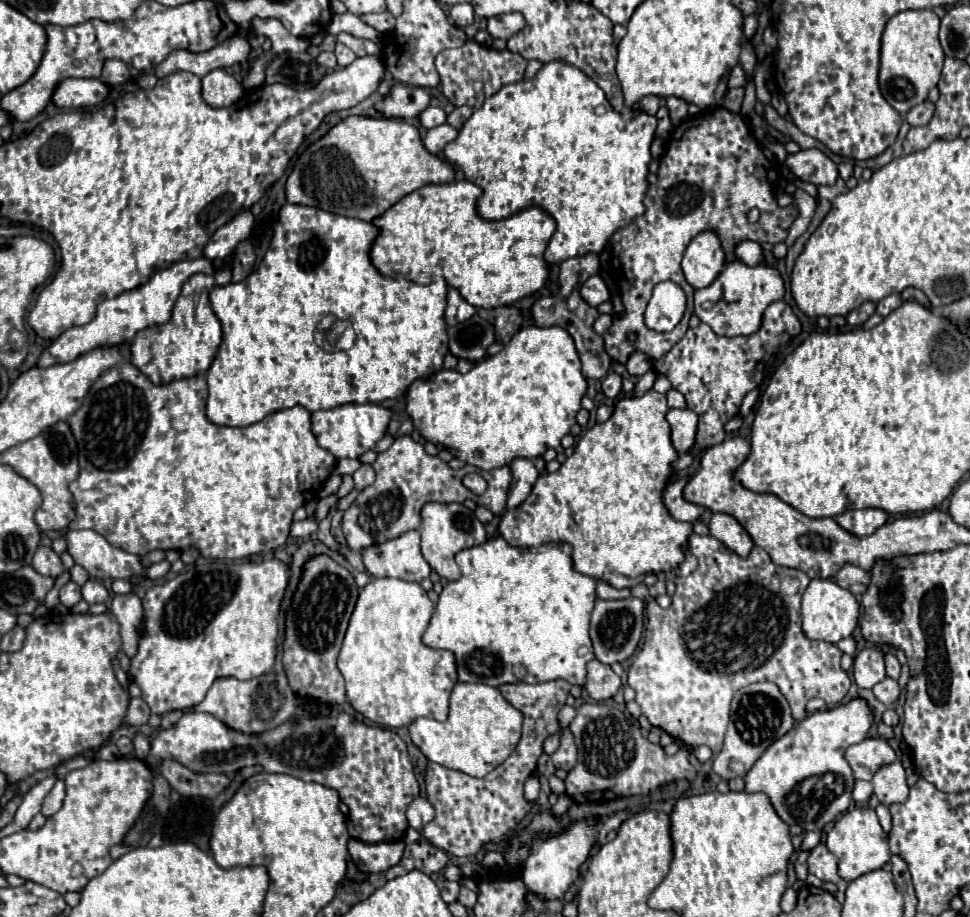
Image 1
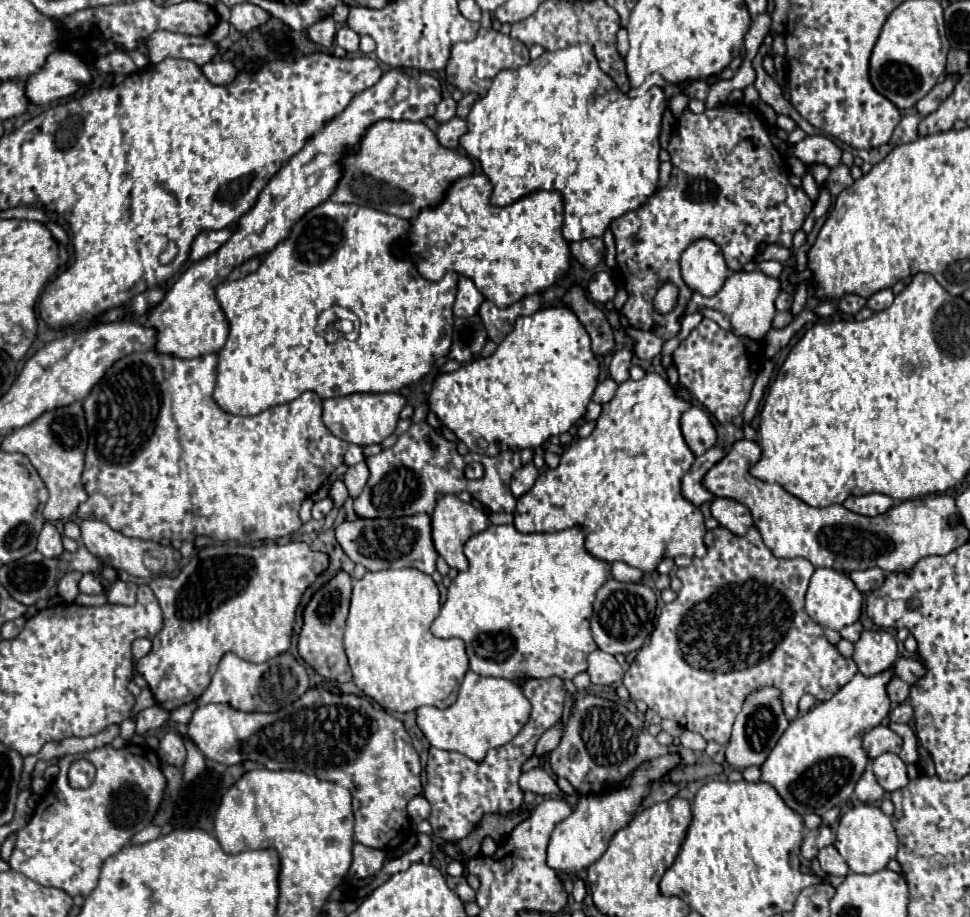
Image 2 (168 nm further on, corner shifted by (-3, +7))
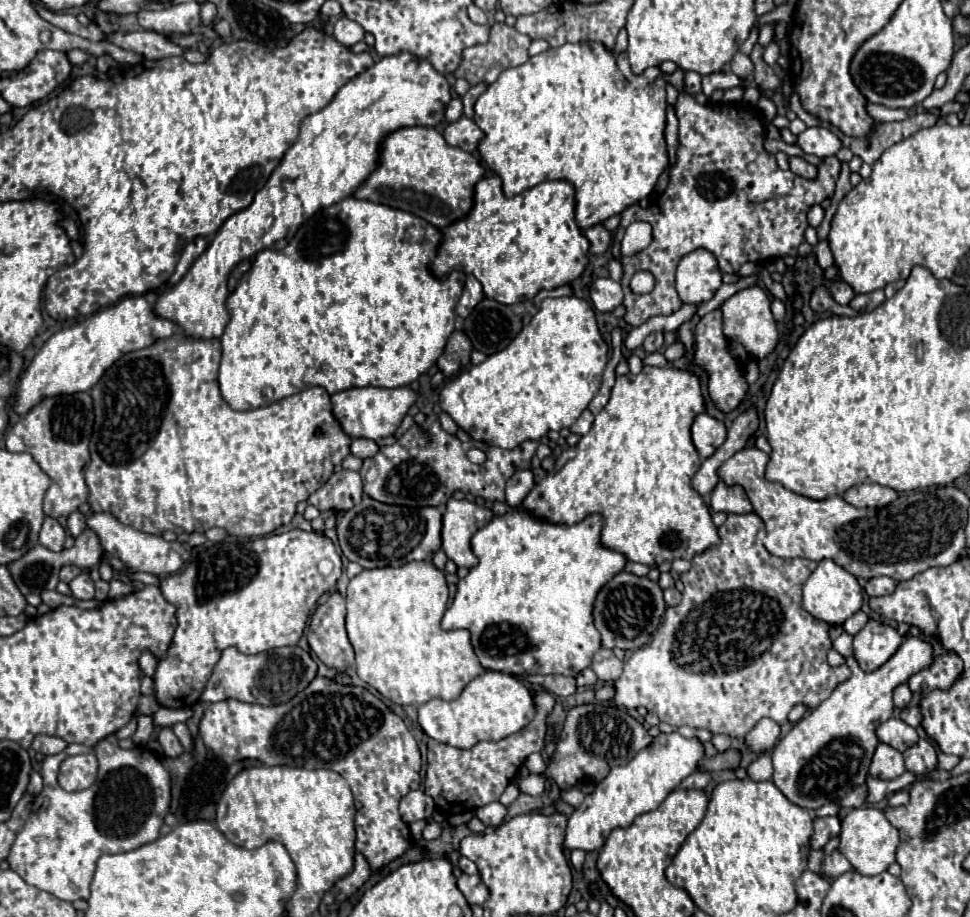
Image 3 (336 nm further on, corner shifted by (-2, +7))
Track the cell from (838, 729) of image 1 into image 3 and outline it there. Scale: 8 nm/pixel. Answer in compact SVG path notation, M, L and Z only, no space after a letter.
M908 635L900 649L876 671L866 673L858 667L856 659L846 659L852 669L852 677L840 683L830 699L822 701L816 709L806 713L792 731L778 741L772 749L774 785L784 793L788 801L808 811L814 811L826 803L834 803L860 787L868 775L868 763L872 761L878 745L876 727L888 721L894 713L892 689L910 675L922 671L932 661L932 645Z

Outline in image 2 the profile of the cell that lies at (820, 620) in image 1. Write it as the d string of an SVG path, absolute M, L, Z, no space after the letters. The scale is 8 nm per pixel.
M827 567L815 569L815 573L809 581L807 595L805 595L805 611L813 621L817 621L821 627L841 631L845 625L851 625L859 619L861 609L863 609L863 595L855 587L855 583L851 581L849 575L839 573L835 569L827 569Z

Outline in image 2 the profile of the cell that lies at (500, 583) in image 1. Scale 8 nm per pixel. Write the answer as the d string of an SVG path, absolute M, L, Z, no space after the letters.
M489 525L465 543L469 569L459 573L447 593L439 617L431 625L435 637L459 637L467 645L471 669L489 677L561 677L573 679L587 669L587 655L597 649L591 637L591 615L597 589L609 579L611 565L585 549L585 531L571 527L555 533L519 533L513 525Z

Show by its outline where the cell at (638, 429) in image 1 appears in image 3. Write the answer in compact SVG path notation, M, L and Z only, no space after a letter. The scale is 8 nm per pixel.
M644 365L638 375L628 373L616 377L610 401L596 415L592 429L574 447L560 453L554 469L534 485L520 509L558 525L574 525L588 515L598 513L604 517L602 545L622 553L628 561L644 563L648 567L678 557L692 559L694 555L704 553L708 547L718 545L718 531L702 497L690 485L690 477L700 467L700 457L690 437L690 425L698 413L704 413L704 399L698 377L690 371Z

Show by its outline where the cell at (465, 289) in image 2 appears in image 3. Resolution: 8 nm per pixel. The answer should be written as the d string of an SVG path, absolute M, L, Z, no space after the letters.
M468 275L466 285L464 285L462 295L460 295L460 299L458 299L458 305L456 305L456 313L458 313L462 319L466 319L466 317L472 313L472 309L478 305L478 301L482 301L482 299L484 299L482 285L478 283L478 279L476 279L474 275Z

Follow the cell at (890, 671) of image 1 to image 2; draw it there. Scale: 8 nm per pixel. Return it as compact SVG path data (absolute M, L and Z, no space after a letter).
M899 659L895 663L895 673L897 673L897 677L901 677L909 685L913 685L917 679L921 679L925 675L925 667L921 661L915 661L915 659Z

